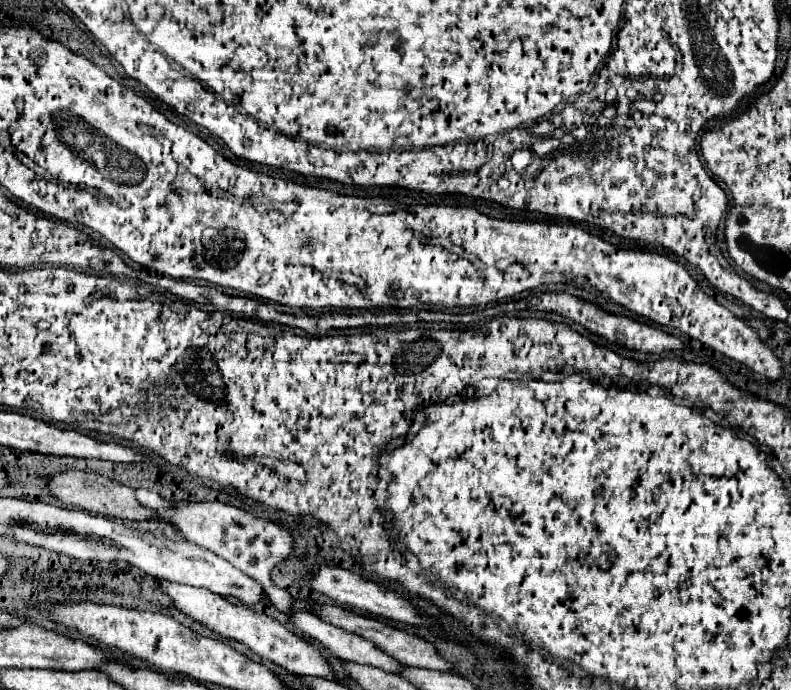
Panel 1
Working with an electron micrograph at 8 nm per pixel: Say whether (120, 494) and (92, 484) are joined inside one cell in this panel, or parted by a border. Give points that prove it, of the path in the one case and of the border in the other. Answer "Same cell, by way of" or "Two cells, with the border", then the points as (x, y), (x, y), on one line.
Same cell, by way of (106, 490)

